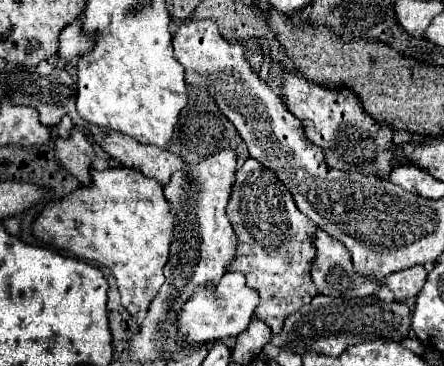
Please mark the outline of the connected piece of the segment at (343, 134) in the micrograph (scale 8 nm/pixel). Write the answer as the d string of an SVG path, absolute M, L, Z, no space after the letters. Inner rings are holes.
M287 74L283 82L283 96L287 108L303 122L305 134L311 142L323 148L325 164L329 168L361 172L367 176L385 178L391 172L393 160L393 128L377 124L363 108L351 90L329 90L315 82L309 82L301 74Z

